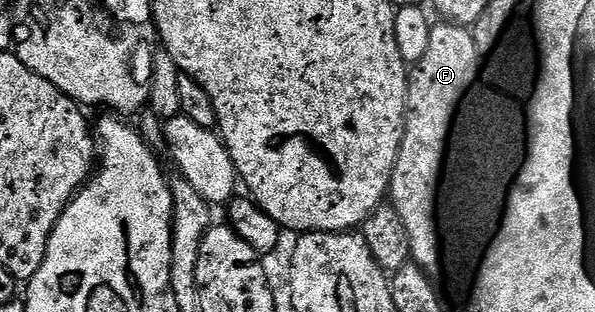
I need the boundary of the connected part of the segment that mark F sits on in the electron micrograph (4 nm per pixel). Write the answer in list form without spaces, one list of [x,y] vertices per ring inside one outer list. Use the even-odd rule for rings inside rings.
[[[442,20],[439,23],[432,25],[428,48],[424,56],[413,63],[408,74],[404,136],[388,191],[389,205],[400,212],[400,220],[404,220],[404,228],[408,231],[410,257],[427,272],[437,271],[440,266],[440,183],[450,127],[454,125],[458,107],[480,77],[480,55],[473,33],[452,22]]]

